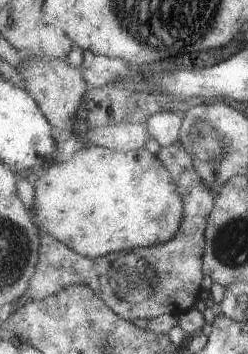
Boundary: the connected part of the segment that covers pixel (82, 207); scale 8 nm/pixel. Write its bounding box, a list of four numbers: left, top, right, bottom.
[30,145,184,258]

